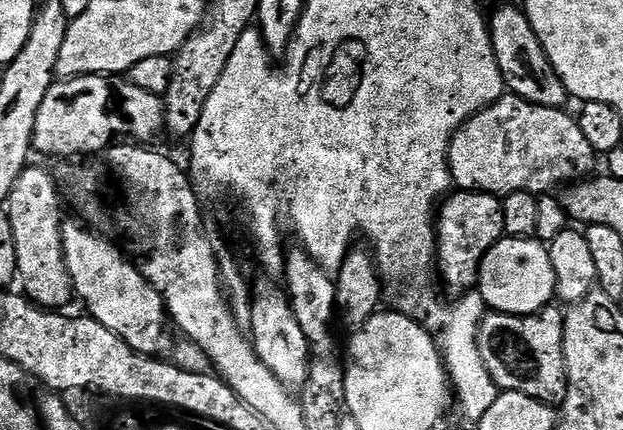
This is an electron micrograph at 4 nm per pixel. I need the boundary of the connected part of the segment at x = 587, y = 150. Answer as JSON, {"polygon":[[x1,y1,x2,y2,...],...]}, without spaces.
{"polygon":[[504,95,496,103,489,105,487,109,482,109,474,117,467,119,462,126,456,131,456,135,452,139,450,144,450,180,459,190,467,193,492,193,499,198,506,197,510,193,516,191,528,191,535,195,546,195,557,185,561,187,569,186,571,183,581,182,583,179,589,178,595,171,594,160,596,160,596,154,592,143,588,143,588,139,584,139,584,131,580,131,577,120,573,116,570,117,566,114,565,108,553,109,552,107,540,107,539,105,533,105,528,103,524,99,515,97,513,95]]}

